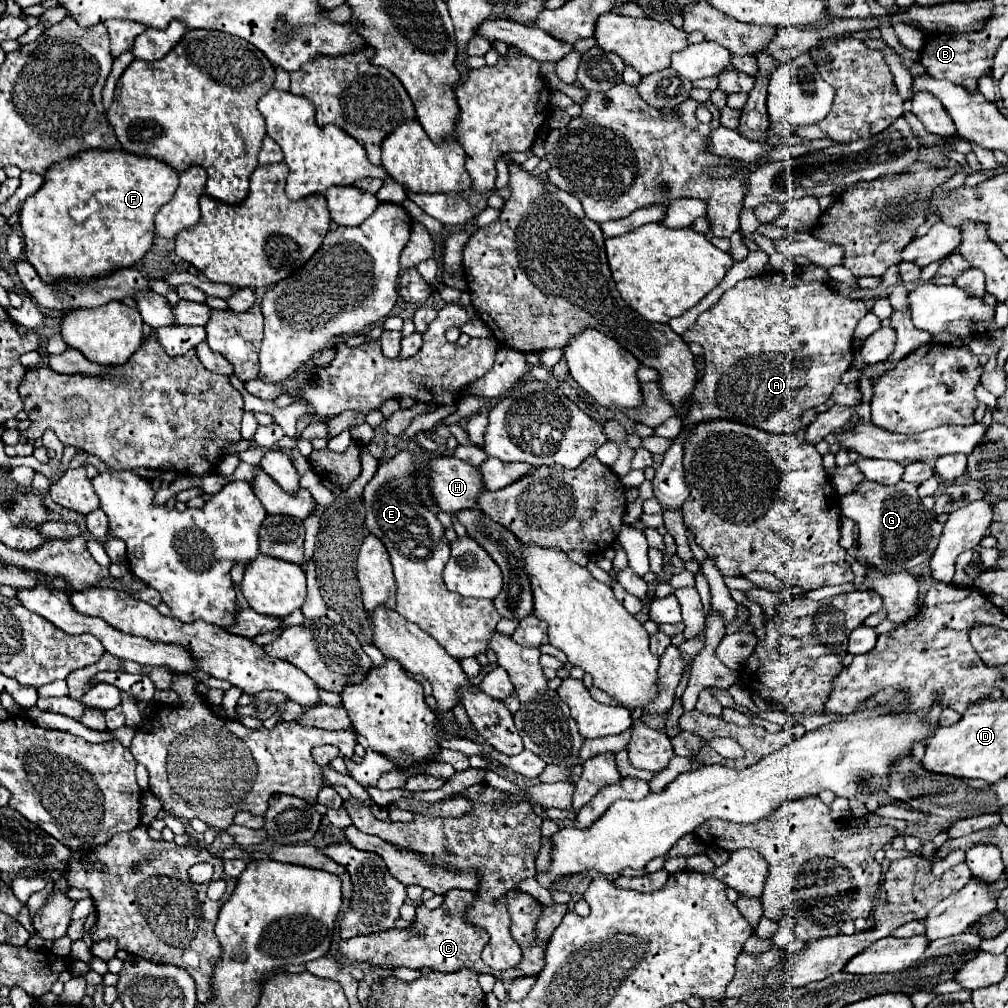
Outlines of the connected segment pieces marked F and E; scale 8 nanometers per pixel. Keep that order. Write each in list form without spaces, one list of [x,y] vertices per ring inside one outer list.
[[[92,150],[80,152],[72,160],[62,160],[46,172],[42,188],[28,196],[22,204],[20,226],[24,232],[26,260],[36,268],[38,276],[56,284],[60,280],[92,280],[104,278],[120,268],[134,266],[152,246],[154,216],[164,202],[170,202],[178,188],[178,172],[168,164],[124,150]]]
[[[398,450],[392,458],[382,462],[362,492],[366,508],[364,522],[370,534],[380,538],[388,548],[398,586],[396,612],[436,638],[450,656],[476,656],[486,652],[486,640],[502,616],[496,612],[492,600],[462,598],[446,588],[442,570],[450,560],[450,542],[444,538],[444,526],[436,514],[422,504],[414,488],[416,472],[418,458],[410,450]]]

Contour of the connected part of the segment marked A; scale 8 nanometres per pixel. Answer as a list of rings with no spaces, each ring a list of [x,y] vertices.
[[[784,272],[740,280],[734,288],[726,290],[710,310],[702,312],[696,324],[682,334],[682,340],[702,344],[706,370],[692,390],[690,412],[684,420],[686,424],[682,432],[672,440],[672,446],[664,454],[664,460],[652,480],[654,496],[662,502],[662,506],[680,508],[690,492],[684,480],[682,450],[692,424],[732,420],[776,434],[794,434],[796,430],[800,430],[802,412],[826,402],[834,386],[840,382],[840,376],[852,366],[852,332],[866,312],[868,310],[862,300],[844,298],[822,282],[804,282],[798,274]]]

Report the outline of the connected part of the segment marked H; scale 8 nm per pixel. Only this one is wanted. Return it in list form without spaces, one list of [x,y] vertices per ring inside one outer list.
[[[440,456],[430,462],[430,488],[436,504],[446,512],[474,508],[478,496],[486,490],[478,468],[456,460],[456,456]]]

